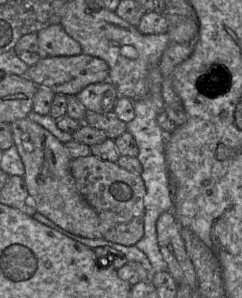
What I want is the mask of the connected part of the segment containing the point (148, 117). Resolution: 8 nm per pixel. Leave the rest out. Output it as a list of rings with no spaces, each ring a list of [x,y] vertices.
[[[159,66],[151,69],[149,73],[149,92],[144,98],[134,101],[135,117],[126,124],[126,131],[134,137],[139,149],[137,158],[142,165],[140,176],[146,187],[144,196],[144,235],[135,246],[148,257],[153,269],[152,272],[167,271],[167,264],[163,259],[157,241],[156,223],[161,214],[173,210],[171,179],[164,152],[167,134],[157,122],[157,115],[165,106],[162,98],[162,81]]]

